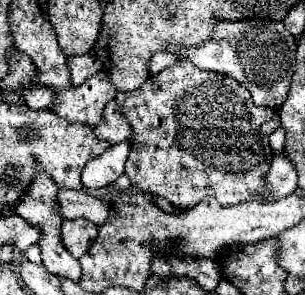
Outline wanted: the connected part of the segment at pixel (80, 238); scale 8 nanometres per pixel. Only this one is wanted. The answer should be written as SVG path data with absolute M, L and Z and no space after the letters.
M77 218L77 220L65 220L61 224L61 240L65 242L65 248L73 258L81 258L95 238L97 238L97 226L89 220Z

